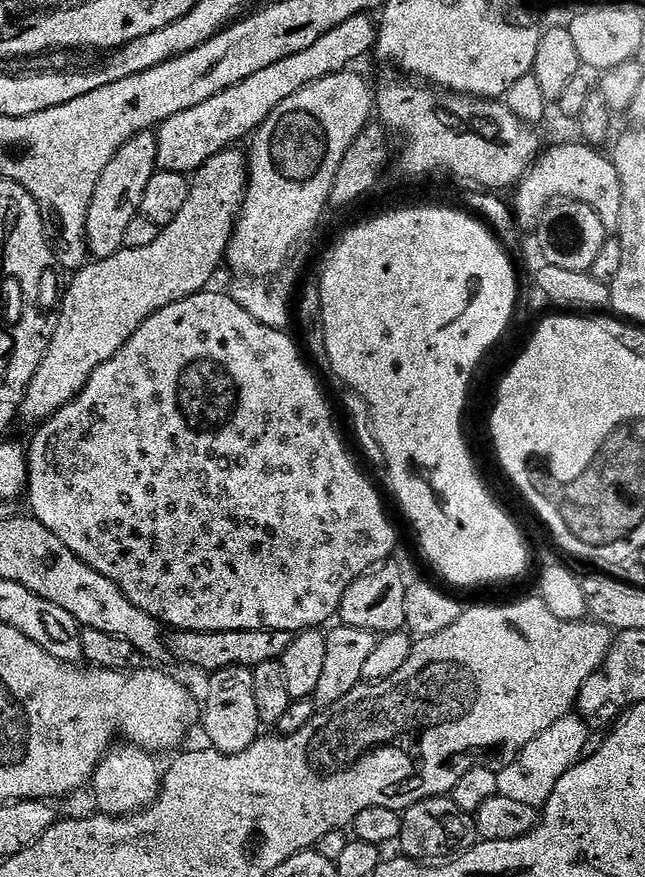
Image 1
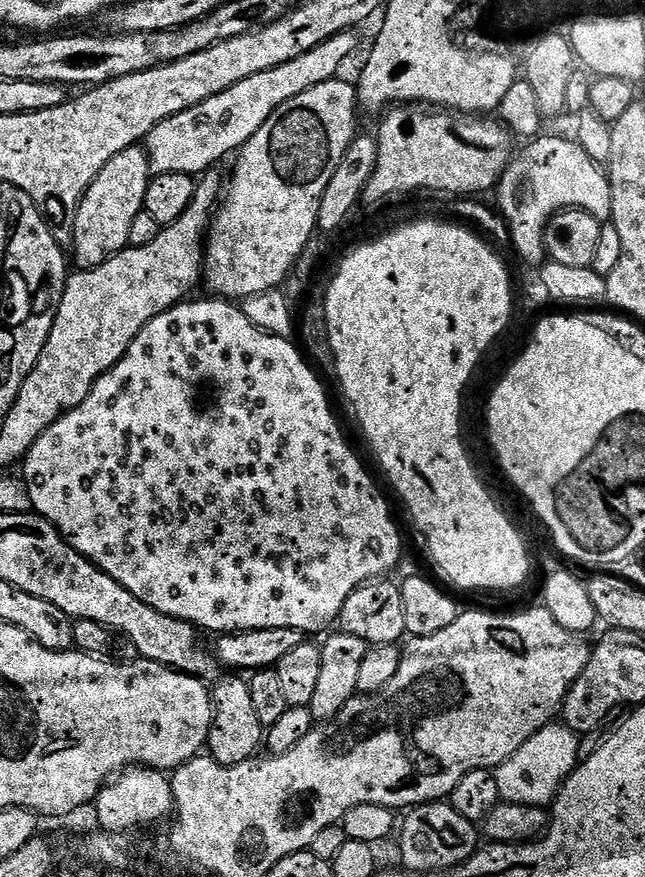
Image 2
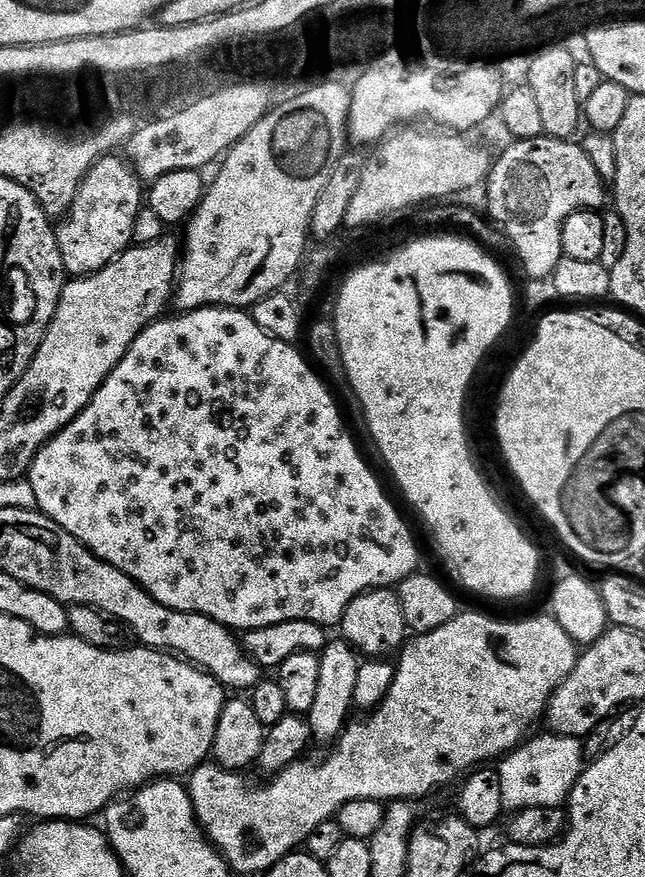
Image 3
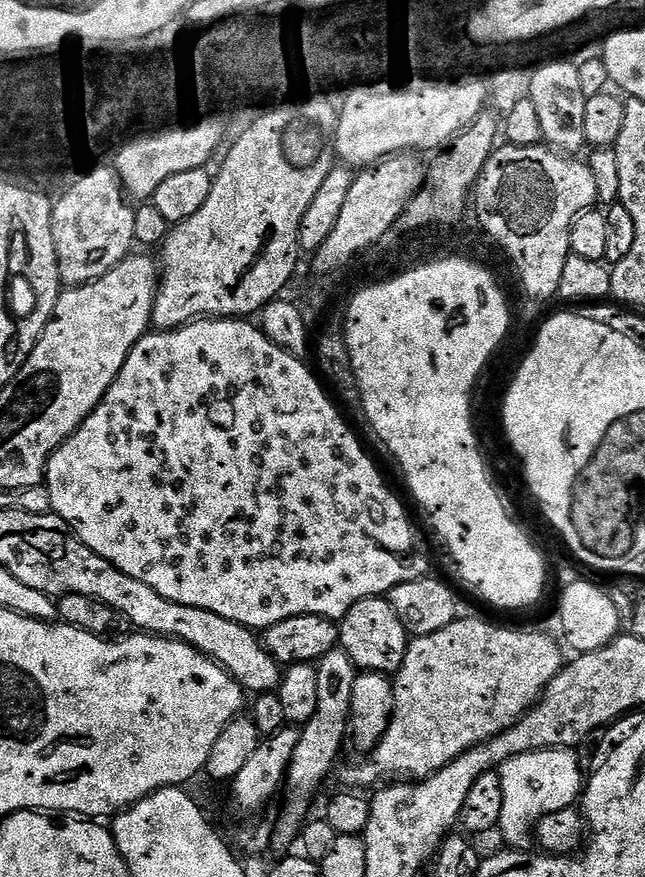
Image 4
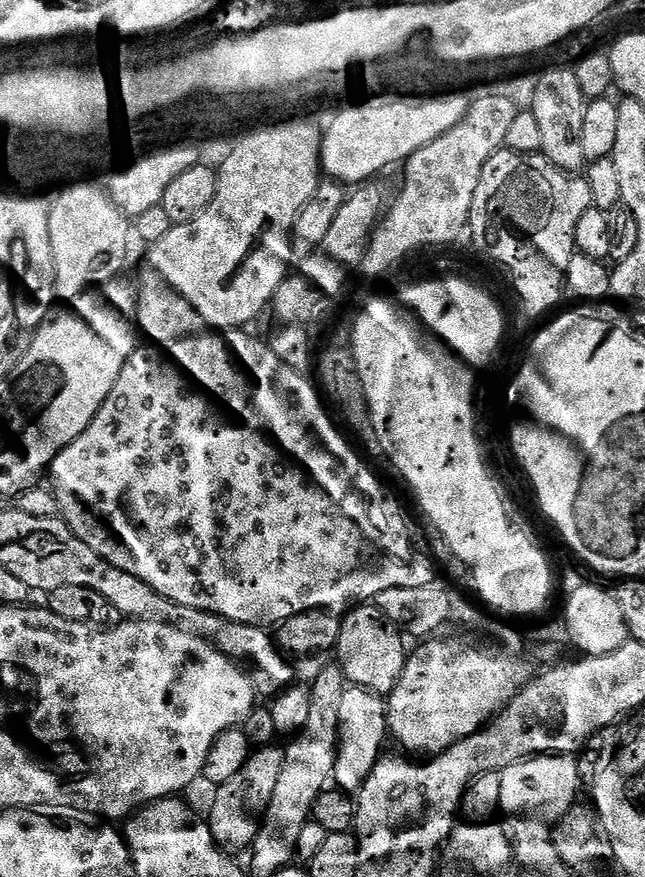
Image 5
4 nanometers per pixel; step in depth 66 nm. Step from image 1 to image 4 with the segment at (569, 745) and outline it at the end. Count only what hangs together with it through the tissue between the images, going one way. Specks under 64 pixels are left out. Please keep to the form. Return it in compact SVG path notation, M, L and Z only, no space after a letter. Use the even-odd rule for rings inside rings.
M541 748L539 752L527 752L521 756L515 756L500 765L498 771L502 778L502 818L498 832L499 835L504 835L504 840L508 843L505 845L509 849L520 850L531 845L536 823L543 816L554 814L554 810L571 808L581 799L586 776L585 773L580 773L580 760L575 756L576 754L570 748Z

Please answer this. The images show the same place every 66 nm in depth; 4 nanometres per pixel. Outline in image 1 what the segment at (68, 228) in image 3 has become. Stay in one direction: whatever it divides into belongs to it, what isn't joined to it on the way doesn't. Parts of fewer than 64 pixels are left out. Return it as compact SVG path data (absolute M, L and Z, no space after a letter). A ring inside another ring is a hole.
M155 131L140 132L134 139L128 140L110 158L110 166L102 170L102 178L98 178L98 187L94 190L94 198L90 198L90 210L86 214L86 230L84 237L88 243L89 253L96 260L105 260L124 247L126 229L130 221L140 215L142 193L146 191L146 182L158 171L158 142Z

